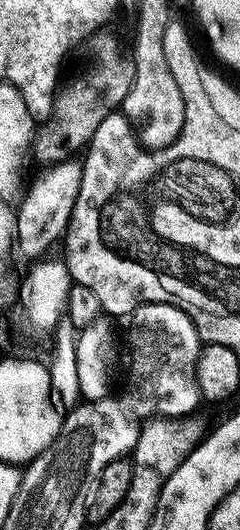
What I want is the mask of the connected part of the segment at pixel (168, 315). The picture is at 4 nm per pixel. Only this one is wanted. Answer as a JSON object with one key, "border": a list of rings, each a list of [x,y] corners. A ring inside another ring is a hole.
{"border":[[[143,303],[136,311],[132,312],[129,322],[131,322],[129,329],[129,377],[134,387],[138,389],[143,398],[154,405],[157,412],[163,414],[161,415],[163,417],[179,419],[179,416],[189,414],[196,407],[202,396],[199,381],[196,377],[196,365],[199,363],[199,355],[202,351],[203,343],[196,331],[195,323],[183,310],[179,310],[175,306],[165,305],[164,303]]]}

